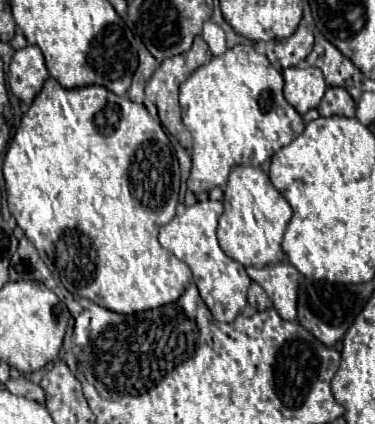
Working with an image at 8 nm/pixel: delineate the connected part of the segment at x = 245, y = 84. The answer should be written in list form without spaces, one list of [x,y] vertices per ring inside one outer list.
[[[236,45],[232,49],[228,49],[224,55],[220,57],[212,57],[210,63],[198,67],[182,85],[180,85],[180,109],[182,109],[182,123],[184,127],[190,131],[192,139],[194,139],[194,145],[192,145],[192,173],[190,173],[190,179],[188,179],[188,189],[194,191],[194,193],[204,193],[204,191],[212,191],[214,187],[220,187],[220,185],[226,185],[228,181],[228,175],[230,171],[236,167],[236,165],[252,165],[252,167],[260,167],[266,159],[270,159],[280,147],[288,145],[290,141],[294,141],[302,131],[304,131],[304,121],[300,117],[300,113],[296,113],[296,109],[292,109],[292,105],[288,105],[288,101],[284,99],[282,95],[282,87],[284,87],[284,81],[282,81],[282,75],[280,71],[266,59],[266,55],[258,53],[252,45]]]

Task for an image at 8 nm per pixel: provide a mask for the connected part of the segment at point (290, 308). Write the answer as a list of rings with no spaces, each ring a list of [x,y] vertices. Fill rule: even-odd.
[[[284,261],[278,265],[268,265],[264,269],[248,267],[246,271],[250,279],[256,281],[268,293],[280,317],[286,321],[294,321],[296,319],[298,279],[300,279],[298,269]]]

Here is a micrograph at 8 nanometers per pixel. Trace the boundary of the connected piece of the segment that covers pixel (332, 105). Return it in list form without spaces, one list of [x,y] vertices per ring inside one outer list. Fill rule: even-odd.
[[[328,87],[326,95],[322,97],[318,105],[318,111],[322,117],[332,117],[332,115],[354,117],[356,105],[344,87]]]

